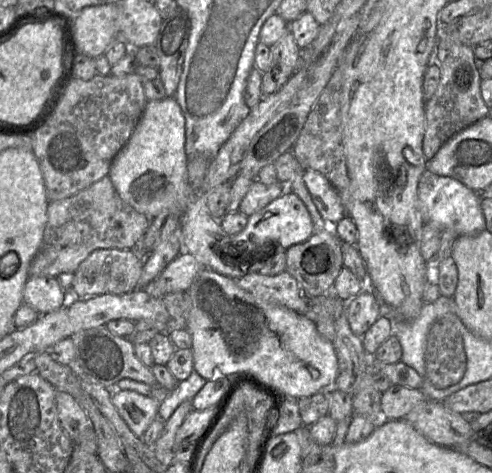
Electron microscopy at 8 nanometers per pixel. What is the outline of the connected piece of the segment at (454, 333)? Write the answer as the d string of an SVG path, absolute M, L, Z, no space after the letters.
M456 313L436 320L427 335L425 350L426 374L437 389L456 384L466 369L462 331L464 323Z

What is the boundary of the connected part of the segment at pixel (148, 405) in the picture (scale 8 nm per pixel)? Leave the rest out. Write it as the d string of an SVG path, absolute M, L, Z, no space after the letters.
M113 390L111 401L129 429L139 438L158 416L161 404L132 390Z

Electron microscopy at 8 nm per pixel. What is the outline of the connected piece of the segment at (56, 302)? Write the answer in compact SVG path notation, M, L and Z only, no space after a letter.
M28 277L23 289L23 303L40 315L54 312L68 303L69 293L63 290L57 277Z

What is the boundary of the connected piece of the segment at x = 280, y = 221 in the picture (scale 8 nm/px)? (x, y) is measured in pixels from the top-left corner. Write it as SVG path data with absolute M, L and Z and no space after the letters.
M164 97L161 100L147 101L130 139L113 159L108 175L120 198L137 212L149 218L162 211L179 212L182 245L204 268L238 279L246 274L259 272L275 252L276 248L268 248L269 244L286 250L292 245L305 242L313 234L313 223L306 206L288 188L264 208L248 216L247 225L241 232L227 234L209 214L205 199L196 198L196 191L189 183L187 162L184 115L175 97Z

